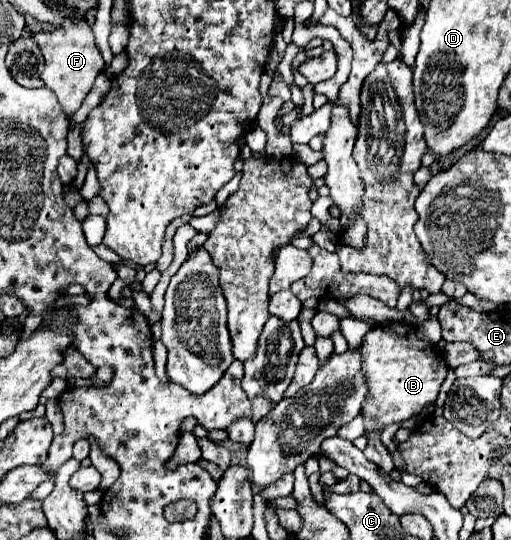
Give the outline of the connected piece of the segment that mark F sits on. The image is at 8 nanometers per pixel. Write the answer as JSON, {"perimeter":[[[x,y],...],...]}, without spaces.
{"perimeter":[[[65,17],[65,23],[59,29],[32,33],[31,36],[34,41],[37,41],[37,45],[45,57],[45,69],[41,73],[41,79],[57,95],[65,115],[71,117],[81,107],[85,95],[91,91],[95,77],[105,67],[101,51],[95,43],[95,35],[89,27],[87,19],[73,21],[73,17]]]}

